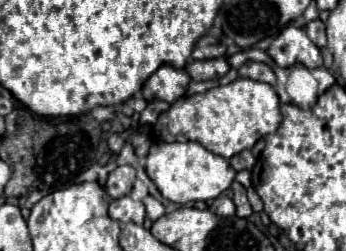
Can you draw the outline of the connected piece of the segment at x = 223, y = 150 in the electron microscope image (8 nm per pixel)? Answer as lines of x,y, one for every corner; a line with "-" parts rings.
238,77
228,85
172,103
172,107
154,123
154,135
162,141
196,141
208,151
230,159
244,149
252,149
258,139
274,133
280,123
280,99
274,87
262,81

